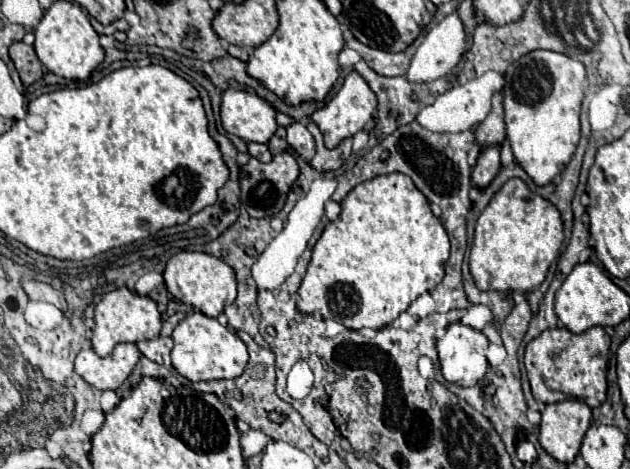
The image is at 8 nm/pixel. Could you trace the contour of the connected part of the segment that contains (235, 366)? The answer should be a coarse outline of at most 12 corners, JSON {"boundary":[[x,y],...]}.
{"boundary":[[201,312],[173,330],[173,368],[193,380],[237,378],[241,338]]}

